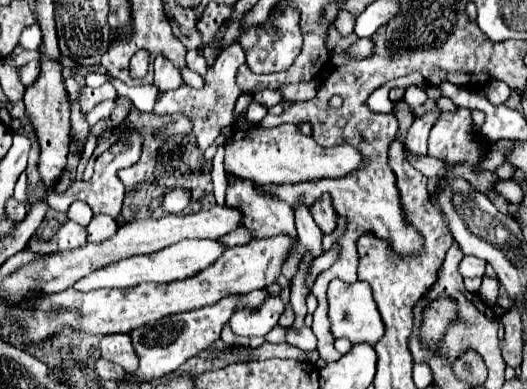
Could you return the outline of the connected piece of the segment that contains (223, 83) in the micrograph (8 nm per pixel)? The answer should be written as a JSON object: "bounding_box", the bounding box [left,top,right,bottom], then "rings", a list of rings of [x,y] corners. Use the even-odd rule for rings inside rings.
{"bounding_box":[153,44,245,150],"rings":[[[231,44],[231,48],[227,48],[227,52],[221,52],[221,56],[215,60],[215,64],[209,68],[209,72],[203,76],[205,84],[201,88],[183,86],[177,90],[161,92],[161,98],[155,104],[153,114],[155,116],[165,116],[165,114],[171,116],[171,114],[183,112],[193,122],[193,132],[197,136],[199,148],[207,150],[213,144],[213,140],[219,136],[221,128],[233,124],[233,108],[235,108],[237,98],[241,96],[241,90],[235,82],[235,74],[243,62],[245,62],[243,50],[239,48],[239,44]]]}

